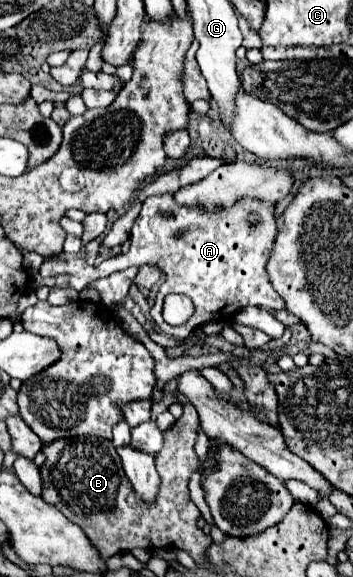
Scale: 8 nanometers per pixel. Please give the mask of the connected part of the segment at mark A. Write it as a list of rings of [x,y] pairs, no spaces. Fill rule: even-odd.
[[[171,193],[163,197],[147,197],[131,229],[131,247],[127,253],[109,257],[101,265],[89,265],[83,257],[59,257],[43,261],[39,275],[53,277],[59,273],[69,273],[71,287],[83,291],[83,287],[93,279],[107,277],[131,266],[155,263],[167,279],[155,297],[151,317],[161,333],[173,339],[183,339],[199,325],[209,321],[227,321],[247,305],[275,311],[285,309],[285,301],[273,289],[267,275],[267,261],[273,253],[273,243],[277,237],[273,209],[275,207],[271,207],[271,203],[247,199],[247,203],[237,203],[231,211],[203,215],[199,211],[187,211],[187,207],[175,207]],[[169,293],[183,293],[195,305],[191,319],[179,327],[167,325],[161,317],[163,299]]]

